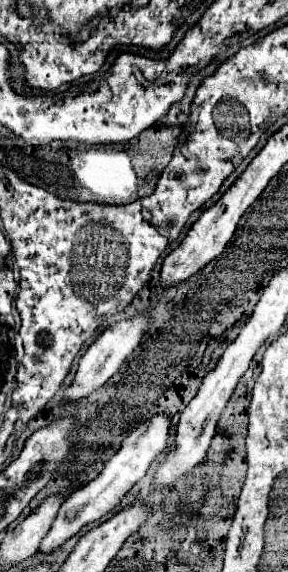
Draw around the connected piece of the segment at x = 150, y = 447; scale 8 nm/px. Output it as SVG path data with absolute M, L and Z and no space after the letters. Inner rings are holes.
M156 415L152 421L146 423L138 423L136 429L130 431L130 435L126 435L126 439L122 441L120 451L106 463L104 471L90 481L88 485L84 485L82 489L74 491L64 505L58 509L58 517L52 521L52 527L48 531L48 535L40 541L40 547L36 553L48 555L54 553L56 549L60 549L70 537L74 537L82 527L86 527L88 523L98 521L100 517L108 515L120 501L122 497L146 475L150 463L166 449L168 439L170 439L170 417L164 415Z

